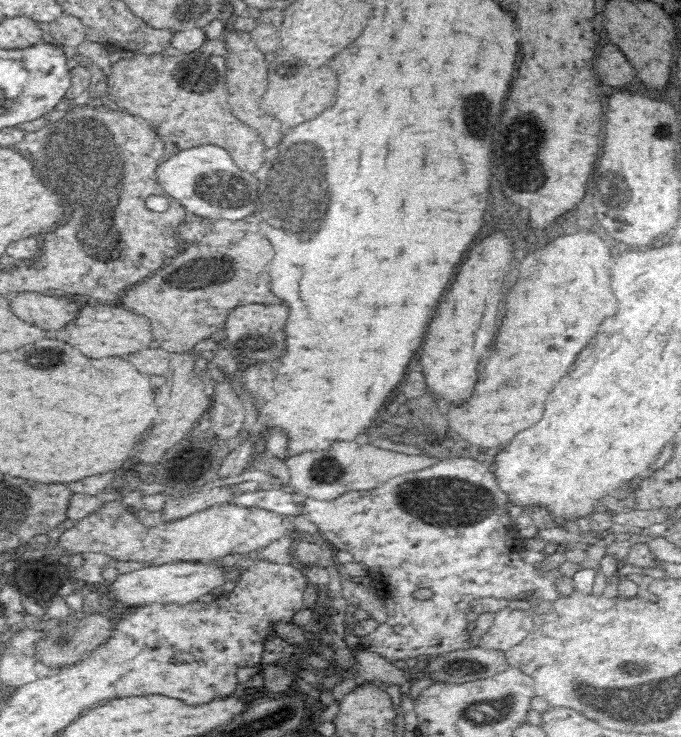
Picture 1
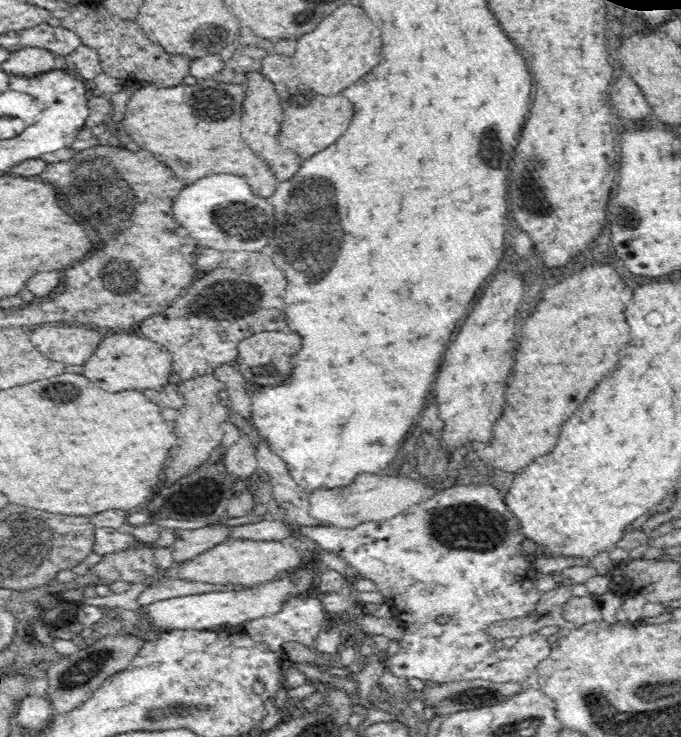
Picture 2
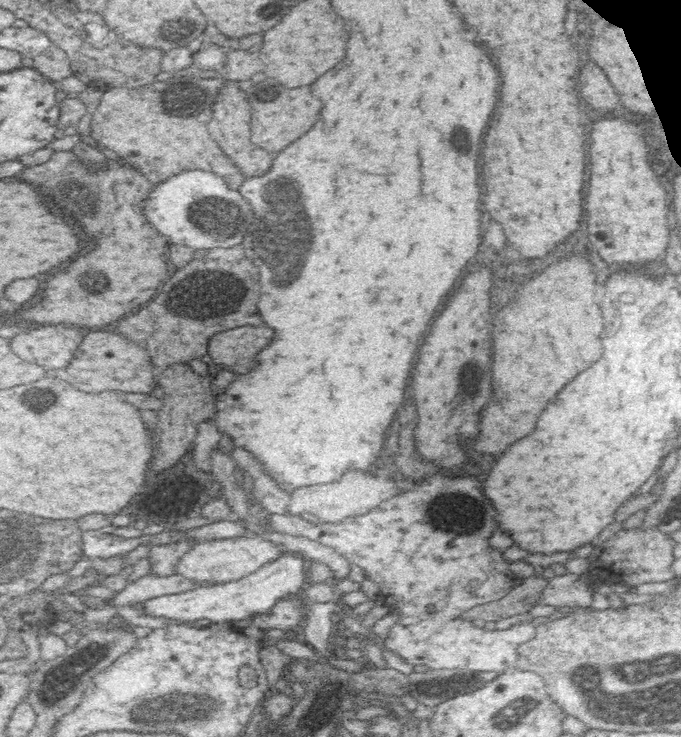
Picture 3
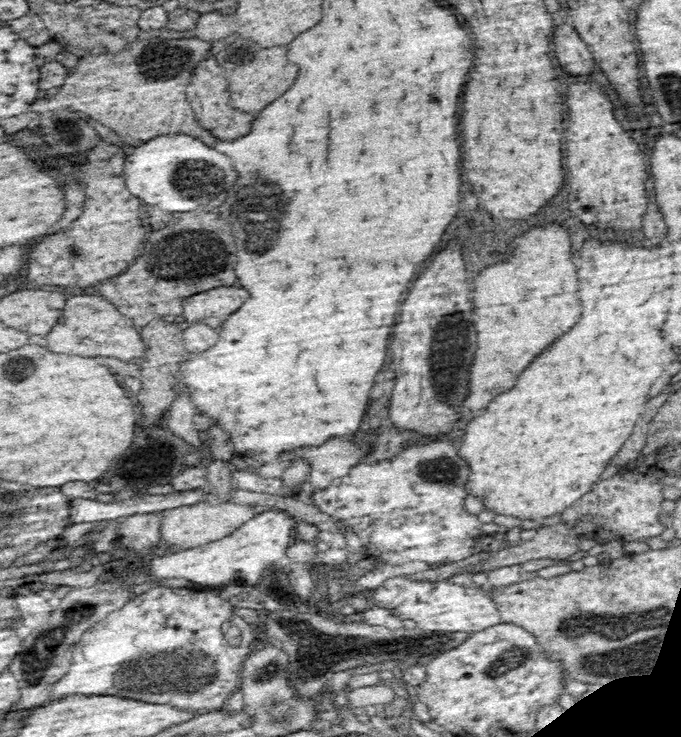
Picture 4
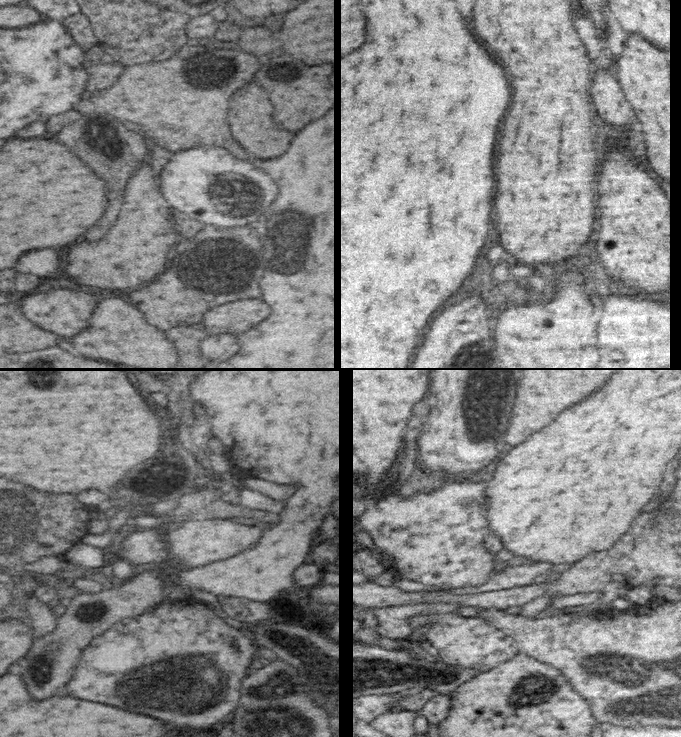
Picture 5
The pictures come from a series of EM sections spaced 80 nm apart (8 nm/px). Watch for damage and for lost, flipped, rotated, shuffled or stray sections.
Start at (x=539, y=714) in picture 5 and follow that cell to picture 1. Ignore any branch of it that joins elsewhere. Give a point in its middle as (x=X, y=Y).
(x=472, y=724)

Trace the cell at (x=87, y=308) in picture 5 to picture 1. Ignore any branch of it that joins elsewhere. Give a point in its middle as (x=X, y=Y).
(x=48, y=312)

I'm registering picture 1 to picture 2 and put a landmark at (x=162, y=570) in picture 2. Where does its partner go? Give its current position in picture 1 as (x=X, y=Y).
(x=144, y=539)

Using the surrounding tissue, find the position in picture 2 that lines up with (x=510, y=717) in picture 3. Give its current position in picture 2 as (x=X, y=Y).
(x=520, y=732)

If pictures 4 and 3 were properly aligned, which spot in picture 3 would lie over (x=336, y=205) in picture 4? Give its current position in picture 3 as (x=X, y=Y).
(x=360, y=246)

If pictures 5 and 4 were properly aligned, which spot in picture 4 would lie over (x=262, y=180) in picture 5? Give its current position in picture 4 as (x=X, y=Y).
(x=229, y=165)

